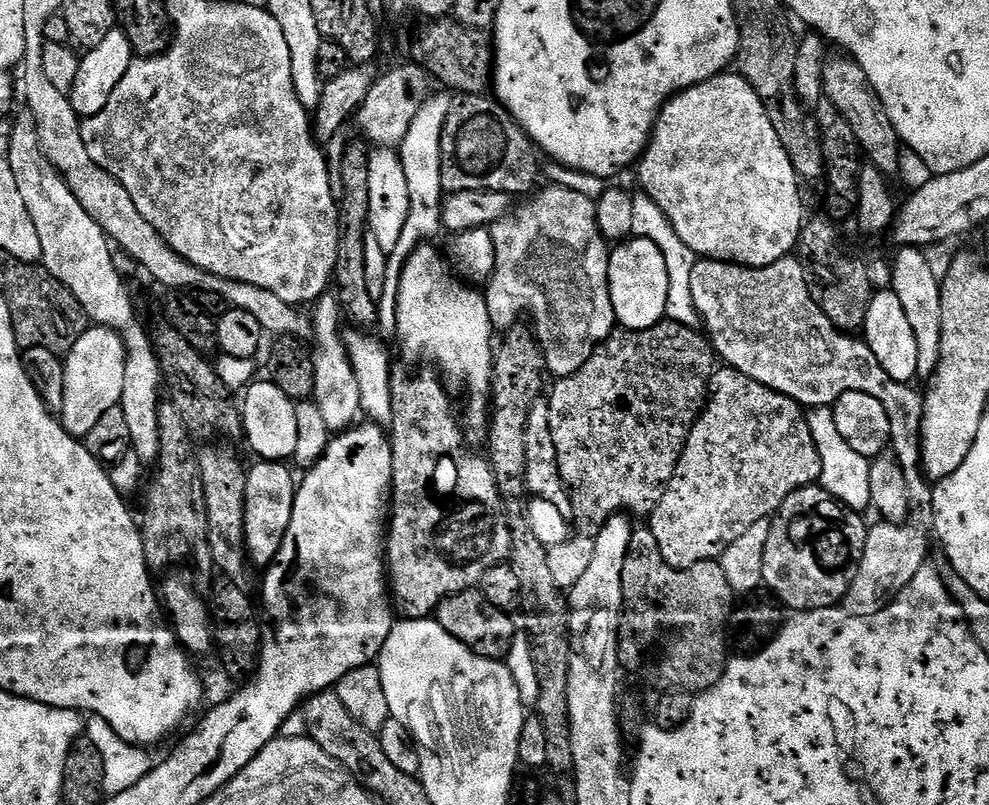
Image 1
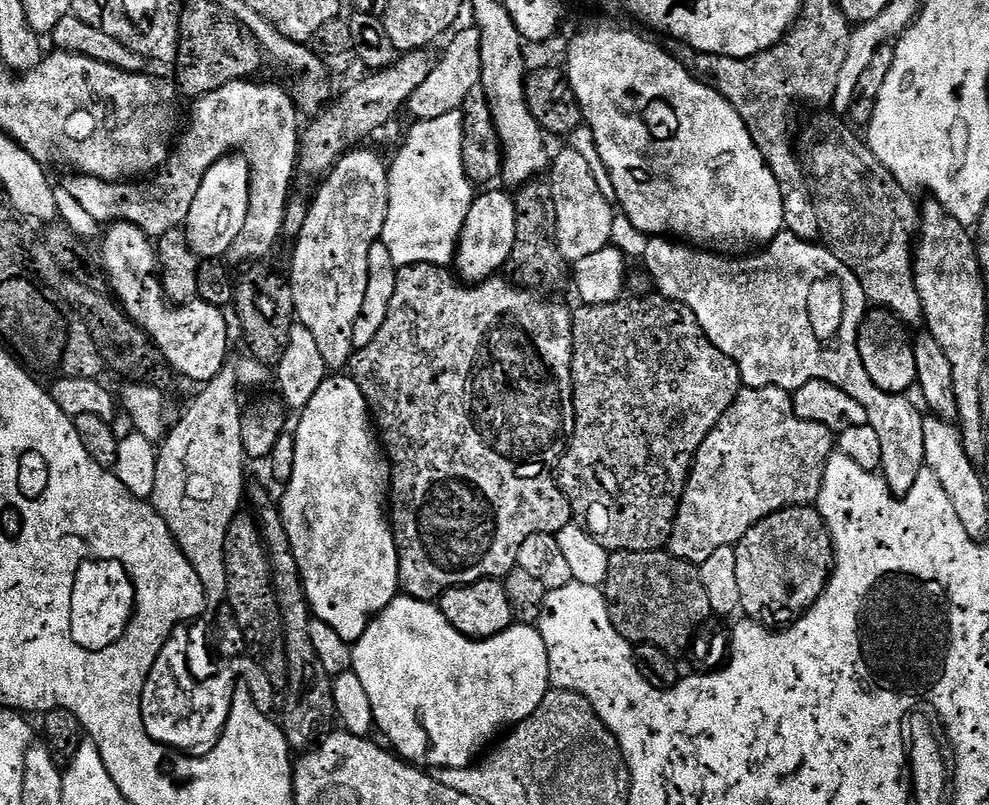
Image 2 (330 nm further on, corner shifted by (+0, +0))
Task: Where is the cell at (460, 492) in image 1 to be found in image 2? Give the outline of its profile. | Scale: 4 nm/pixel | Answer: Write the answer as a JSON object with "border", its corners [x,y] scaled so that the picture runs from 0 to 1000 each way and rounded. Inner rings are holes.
{"border":[[[420,328],[414,333],[403,334],[400,339],[398,370],[394,370],[394,385],[390,390],[390,400],[386,400],[386,410],[382,410],[382,415],[378,415],[378,425],[374,425],[374,430],[363,434],[357,441],[354,453],[354,466],[370,494],[375,520],[382,533],[382,542],[386,548],[386,555],[391,565],[393,576],[396,579],[394,650],[396,652],[396,661],[400,665],[402,703],[404,704],[404,730],[406,732],[407,739],[417,740],[420,745],[431,745],[434,748],[440,747],[451,733],[455,733],[456,730],[462,730],[468,725],[478,725],[484,720],[505,720],[513,716],[522,704],[524,683],[528,678],[528,673],[532,673],[532,668],[536,668],[540,663],[564,662],[573,651],[579,650],[580,646],[578,624],[570,615],[570,607],[564,600],[564,596],[562,601],[561,591],[561,586],[564,586],[566,569],[574,560],[578,535],[582,532],[582,516],[580,514],[580,499],[578,498],[578,388],[572,379],[561,378],[558,373],[549,373],[546,369],[549,366],[532,358],[527,358],[525,353],[506,340],[492,347],[488,352],[478,352],[476,355],[466,350],[457,338],[456,340],[443,328]]]}

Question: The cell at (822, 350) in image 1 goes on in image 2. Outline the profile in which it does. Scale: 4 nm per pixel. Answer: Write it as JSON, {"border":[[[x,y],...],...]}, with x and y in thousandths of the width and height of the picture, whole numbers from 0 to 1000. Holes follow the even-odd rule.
{"border":[[[796,286],[788,288],[776,306],[751,320],[737,320],[722,313],[705,311],[678,296],[659,296],[651,308],[651,328],[662,361],[672,373],[693,378],[710,405],[714,420],[730,440],[742,448],[748,461],[748,476],[754,482],[793,482],[798,489],[821,472],[830,472],[851,483],[876,509],[878,525],[888,534],[892,549],[890,580],[903,616],[915,616],[935,581],[934,524],[917,491],[894,488],[877,465],[868,425],[870,404],[880,383],[878,368],[868,345],[836,307],[807,296]]]}

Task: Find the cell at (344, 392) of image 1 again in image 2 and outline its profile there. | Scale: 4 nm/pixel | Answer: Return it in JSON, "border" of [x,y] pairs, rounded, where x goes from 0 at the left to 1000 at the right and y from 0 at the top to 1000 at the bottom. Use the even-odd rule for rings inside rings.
{"border":[[[364,181],[350,190],[339,209],[327,220],[320,250],[314,250],[311,270],[302,293],[298,297],[299,311],[295,316],[295,343],[293,352],[297,365],[299,395],[302,402],[322,425],[329,458],[344,465],[356,451],[358,410],[366,390],[366,375],[370,375],[370,350],[374,335],[374,306],[378,306],[388,292],[392,265],[392,204],[380,189],[371,189]]]}

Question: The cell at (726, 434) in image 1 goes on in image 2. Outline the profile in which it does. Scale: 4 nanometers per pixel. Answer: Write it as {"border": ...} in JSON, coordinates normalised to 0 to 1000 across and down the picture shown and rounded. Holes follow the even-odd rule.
{"border":[[[749,481],[744,498],[736,506],[734,514],[718,534],[718,539],[710,549],[710,554],[704,560],[704,570],[700,574],[700,584],[696,589],[696,599],[692,602],[692,612],[688,620],[688,627],[684,635],[684,647],[679,655],[679,667],[676,668],[673,681],[687,696],[693,696],[695,701],[707,703],[722,688],[722,683],[730,683],[730,678],[742,678],[753,666],[770,643],[775,643],[784,636],[790,636],[793,631],[804,631],[806,629],[824,627],[827,614],[831,609],[831,599],[837,590],[837,574],[843,566],[843,539],[835,529],[827,524],[819,524],[805,517],[801,503],[801,492],[793,482],[754,482]]]}

